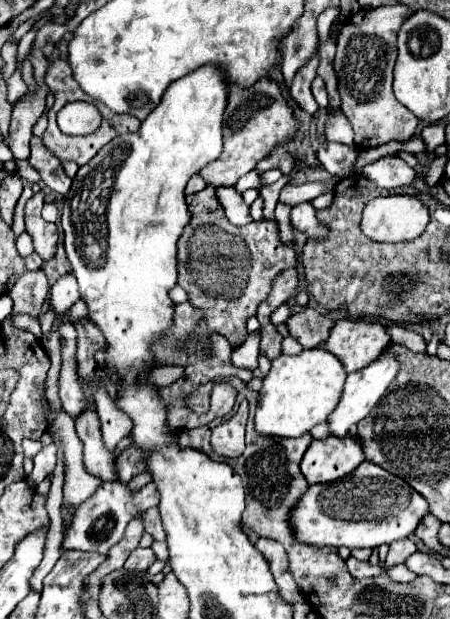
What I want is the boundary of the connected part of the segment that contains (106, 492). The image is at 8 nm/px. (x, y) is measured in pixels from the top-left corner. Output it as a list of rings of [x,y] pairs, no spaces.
[[[101,483],[101,487],[95,491],[93,497],[89,497],[85,503],[81,503],[75,511],[75,519],[67,533],[63,535],[63,551],[91,551],[91,553],[101,553],[105,555],[117,541],[121,541],[123,531],[127,523],[135,517],[137,511],[145,511],[149,507],[159,505],[159,495],[157,487],[153,483],[145,485],[139,493],[131,493],[125,483]]]

